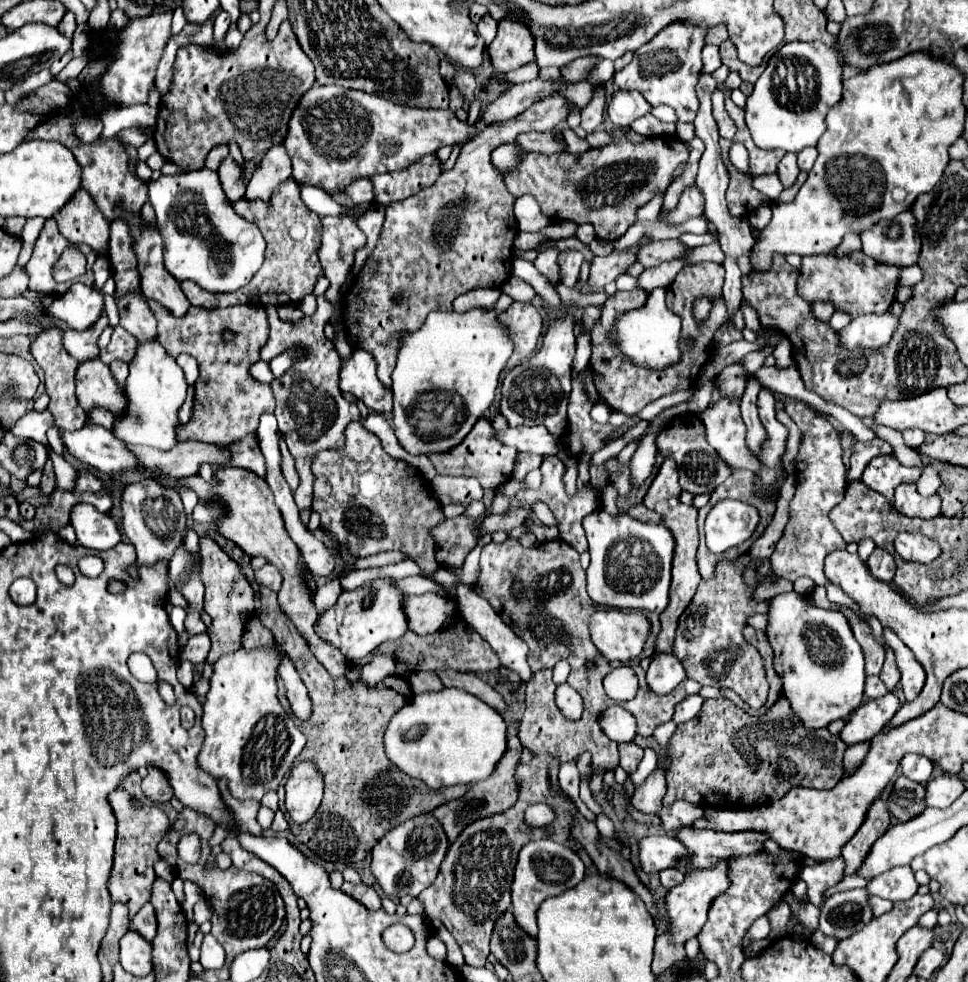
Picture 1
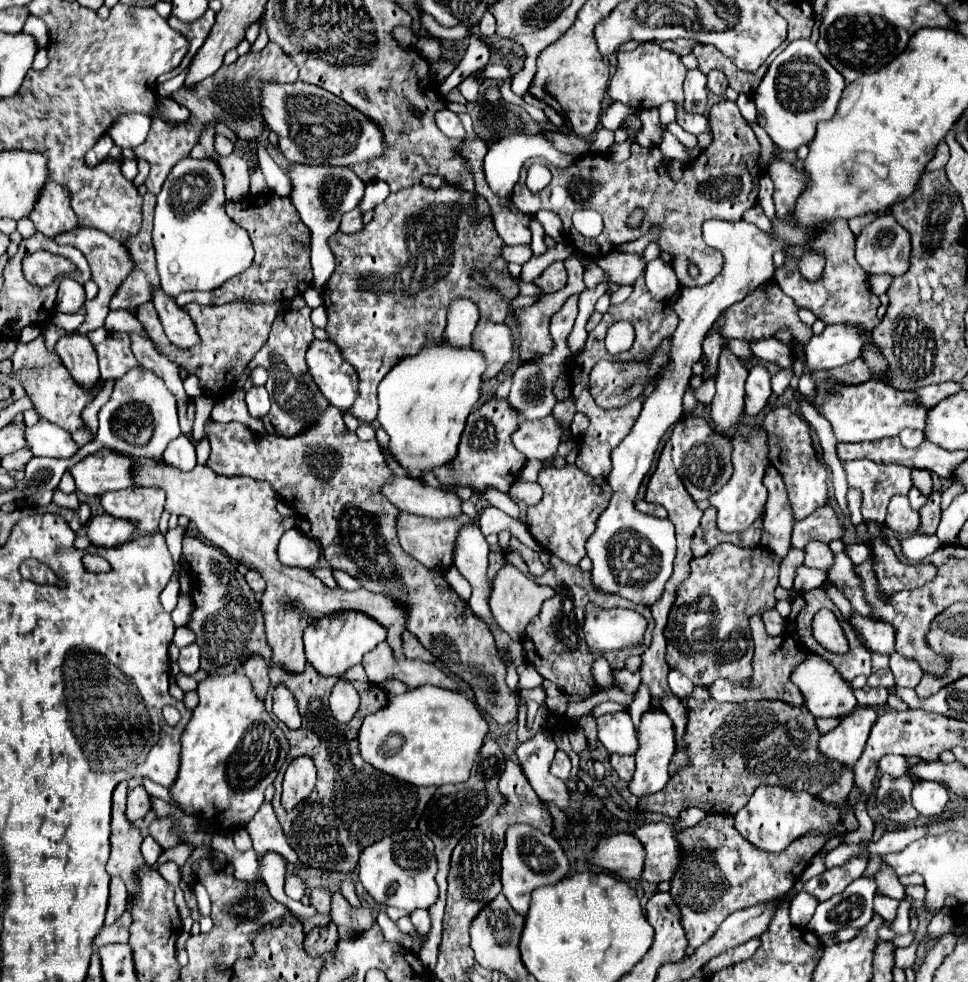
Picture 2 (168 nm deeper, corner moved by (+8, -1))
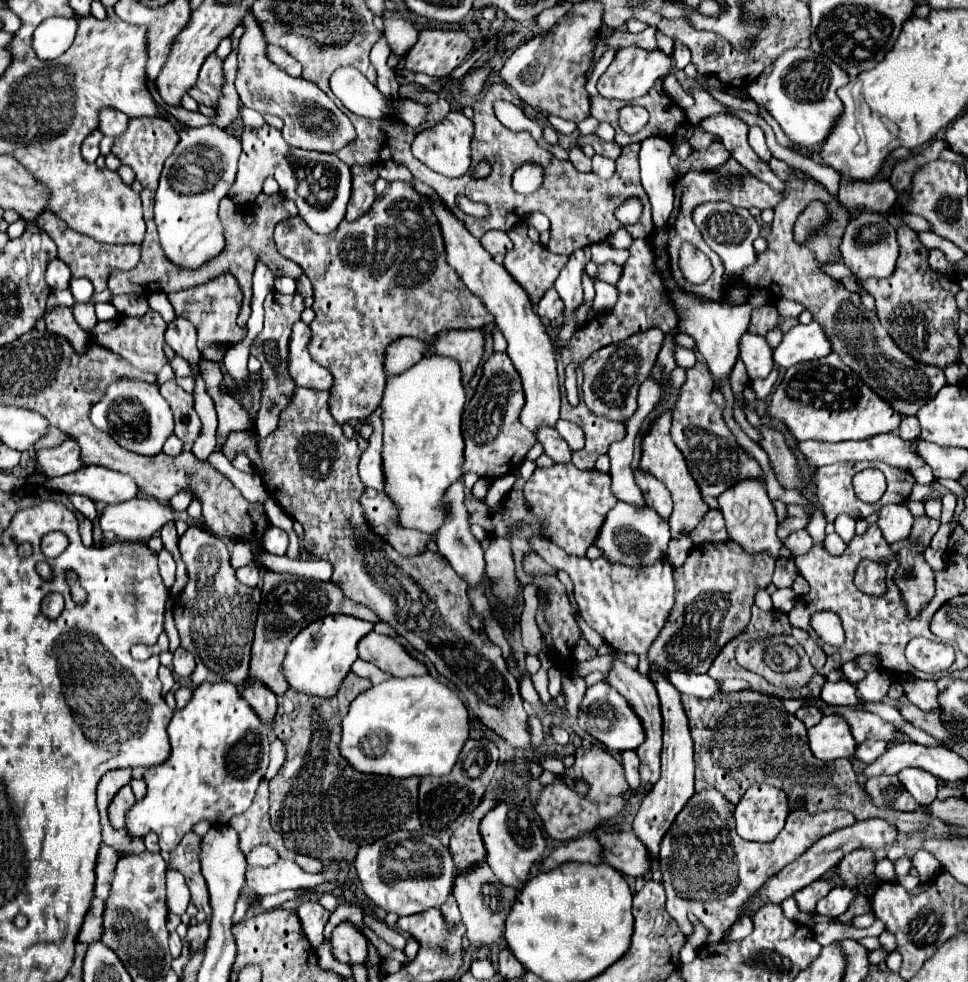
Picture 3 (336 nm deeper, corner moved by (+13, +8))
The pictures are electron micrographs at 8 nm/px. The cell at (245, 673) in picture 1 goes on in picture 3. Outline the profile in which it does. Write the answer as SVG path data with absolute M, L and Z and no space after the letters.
M223 681L223 683L203 683L203 685L199 685L199 687L193 691L191 701L189 701L183 709L177 709L177 711L175 711L175 715L173 715L173 719L171 719L171 723L169 723L169 727L167 727L167 735L169 735L169 743L171 743L171 755L167 757L165 763L153 765L153 767L147 767L147 769L145 769L143 779L145 779L145 783L147 783L147 793L145 793L143 799L135 801L135 805L127 811L127 815L125 815L125 829L127 829L127 835L129 835L129 837L141 837L141 839L143 839L149 831L153 831L153 833L157 833L157 837L159 837L159 847L161 847L163 851L173 851L173 849L177 847L177 843L181 841L181 837L183 837L195 823L199 823L199 821L203 821L203 819L211 819L213 823L223 823L223 825L225 825L225 823L229 823L229 819L231 819L233 815L243 813L243 811L249 809L249 803L253 801L253 795L255 795L255 791L257 791L257 785L259 785L259 781L263 779L263 775L265 775L265 771L267 771L267 765L269 765L271 731L261 723L261 719L259 719L259 717L253 713L253 709L245 703L245 699L241 697L239 689L237 689L235 685Z

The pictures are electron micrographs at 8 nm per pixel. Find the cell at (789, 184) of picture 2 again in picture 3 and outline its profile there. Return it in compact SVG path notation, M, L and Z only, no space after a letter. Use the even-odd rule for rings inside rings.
M791 177L785 181L783 201L775 207L775 219L771 231L767 235L767 251L757 253L757 263L743 271L743 279L753 287L765 287L773 291L777 297L785 297L801 303L805 309L813 313L813 321L821 323L833 351L841 357L841 361L851 367L873 393L891 403L895 411L901 411L903 417L915 415L919 407L929 403L937 391L947 385L943 369L929 367L909 359L889 337L885 327L881 327L877 313L865 309L861 297L857 293L849 293L839 281L827 277L819 267L825 261L839 261L839 241L849 223L849 215L841 209L839 199L831 197L823 185L815 179L801 181ZM811 201L821 201L827 207L829 219L823 227L813 231L805 243L795 243L793 239L793 223L805 211Z

